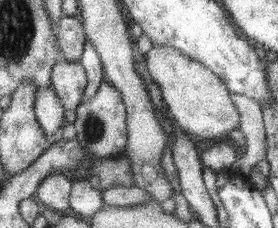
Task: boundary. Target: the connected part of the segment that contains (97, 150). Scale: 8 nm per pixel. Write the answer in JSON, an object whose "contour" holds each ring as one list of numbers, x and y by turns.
{"contour":[[103,81,90,99,82,99,74,113,76,120,73,124,77,133,75,141,86,154,96,158,113,158,123,155,128,142,126,108,122,94,116,87]]}

